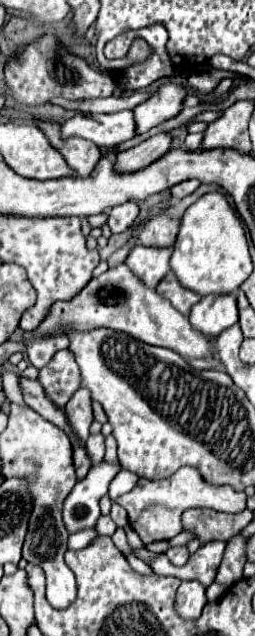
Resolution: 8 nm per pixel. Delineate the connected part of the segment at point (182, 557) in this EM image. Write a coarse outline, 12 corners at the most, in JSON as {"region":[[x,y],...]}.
{"region":[[185,546],[169,548],[165,554],[175,566],[189,558]]}

